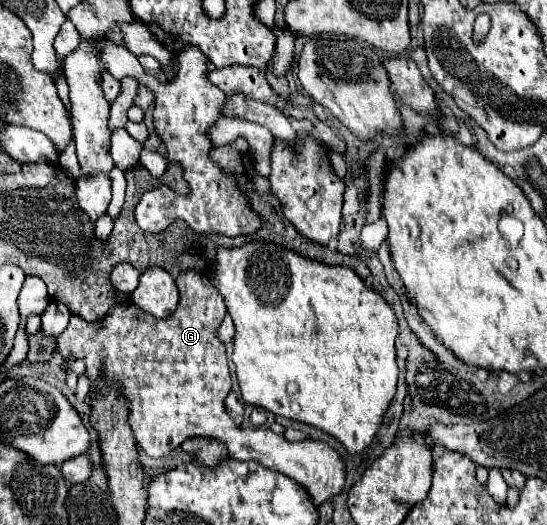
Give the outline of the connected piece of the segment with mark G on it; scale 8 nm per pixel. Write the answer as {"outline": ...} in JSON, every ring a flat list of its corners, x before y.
{"outline":[[187,271,180,275,175,283,181,293,177,311,167,319,151,317,149,313,141,311,137,305,115,305,109,315,103,319,103,323,89,323,81,319,79,315,73,315,67,329,57,339,57,349,63,359,81,359,85,363,85,375,91,381,91,393,87,397,87,403,97,395,97,381,105,379,109,383,115,383,121,389,123,401,129,409,129,425,133,429,137,447,143,449,149,457,163,457,177,449,185,439,189,437,213,437,219,441,225,441,229,455,239,461,257,461,263,467,283,473,301,487,305,487,311,501,319,507,327,499,333,499,337,493,341,493,345,483,345,465,341,463,339,455,325,443,317,441,299,441,289,443,281,435,275,435,271,429,259,427,259,429,241,429,233,423,233,419,227,413,225,397,231,391,231,371,229,361,225,353,225,343,217,337,217,329,227,313,225,303,219,295,219,291,211,285,206,275,197,275,193,271]]}

